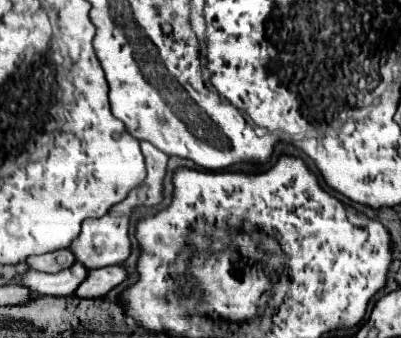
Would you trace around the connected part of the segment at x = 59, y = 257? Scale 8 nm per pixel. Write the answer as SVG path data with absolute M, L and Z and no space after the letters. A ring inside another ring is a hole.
M58 249L54 253L46 253L46 255L34 255L30 259L26 259L28 267L36 269L36 271L44 271L44 273L58 273L66 267L70 267L74 263L74 255L70 249Z

